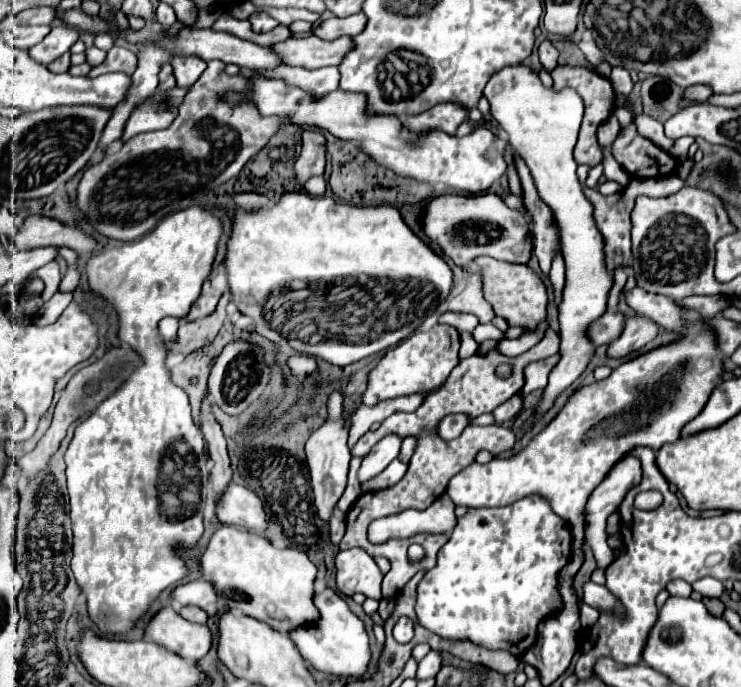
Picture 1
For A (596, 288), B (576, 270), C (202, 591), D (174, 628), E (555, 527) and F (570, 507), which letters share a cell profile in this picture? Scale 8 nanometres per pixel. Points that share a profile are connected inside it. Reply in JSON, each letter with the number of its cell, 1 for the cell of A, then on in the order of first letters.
{"A":1,"B":1,"C":2,"D":3,"E":4,"F":5}

